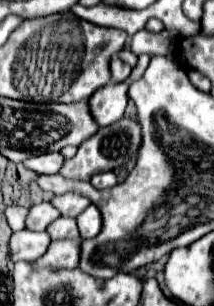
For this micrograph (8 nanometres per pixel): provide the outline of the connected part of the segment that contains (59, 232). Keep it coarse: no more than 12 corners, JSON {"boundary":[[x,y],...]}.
{"boundary":[[59,217],[49,227],[51,239],[79,237],[77,221]]}

